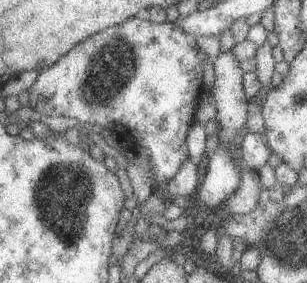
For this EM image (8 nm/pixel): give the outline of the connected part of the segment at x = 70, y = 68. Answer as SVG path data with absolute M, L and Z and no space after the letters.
M140 16L132 18L126 23L112 26L96 35L86 39L80 45L68 53L68 55L53 65L51 68L44 69L39 75L37 82L32 86L32 95L30 99L31 107L38 111L40 114L47 116L62 116L62 117L75 117L82 122L88 122L94 125L101 125L103 128L118 132L121 138L127 142L128 148L137 155L137 158L142 165L152 165L152 178L154 181L154 191L160 185L170 183L172 179L180 173L180 169L184 167L184 163L190 159L190 145L188 143L188 136L192 127L198 120L199 107L202 99L205 97L204 90L204 63L203 58L206 52L198 45L198 39L191 33L186 33L182 27L174 25L174 22L157 24L152 20L148 21Z

